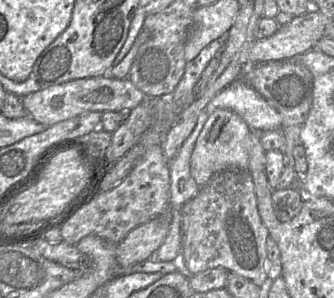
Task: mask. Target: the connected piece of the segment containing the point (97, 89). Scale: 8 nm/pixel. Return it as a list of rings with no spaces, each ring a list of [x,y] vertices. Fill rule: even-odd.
[[[107,75],[71,80],[19,98],[28,116],[50,127],[89,112],[129,112],[144,100],[145,95],[129,79],[115,79]]]

